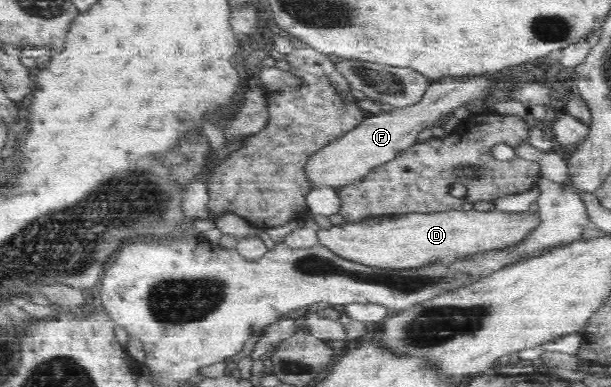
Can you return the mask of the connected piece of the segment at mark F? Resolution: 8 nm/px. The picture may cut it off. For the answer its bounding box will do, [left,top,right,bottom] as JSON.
[306,75,494,188]

